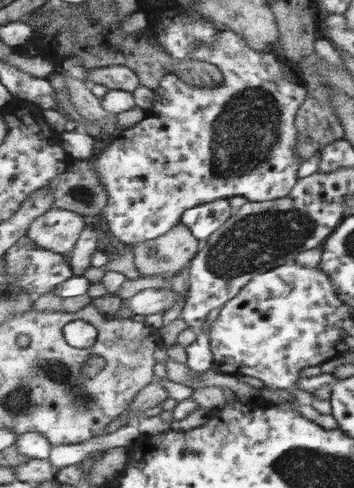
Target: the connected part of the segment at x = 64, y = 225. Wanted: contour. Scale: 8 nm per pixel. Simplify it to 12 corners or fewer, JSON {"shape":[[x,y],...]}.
{"shape":[[53,206],[27,236],[62,255],[88,225],[83,215]]}

